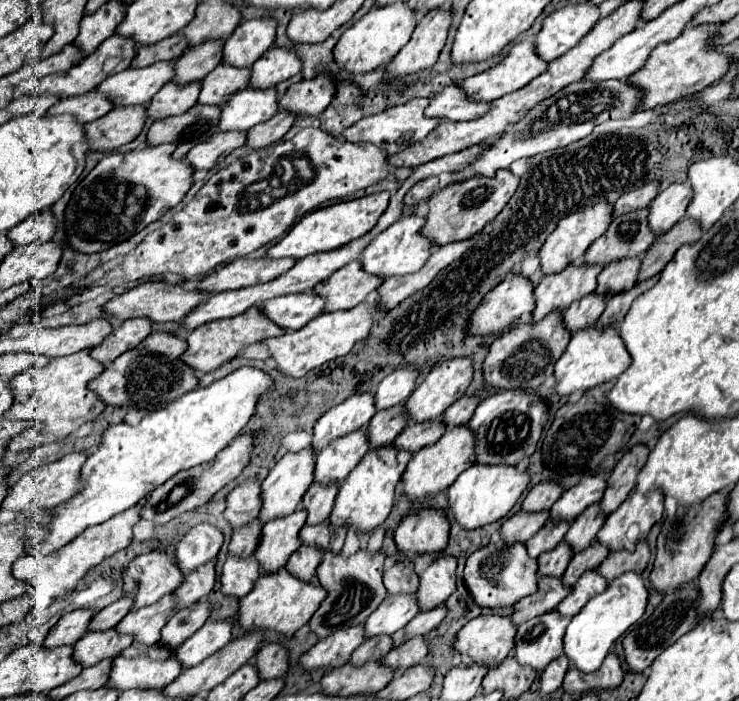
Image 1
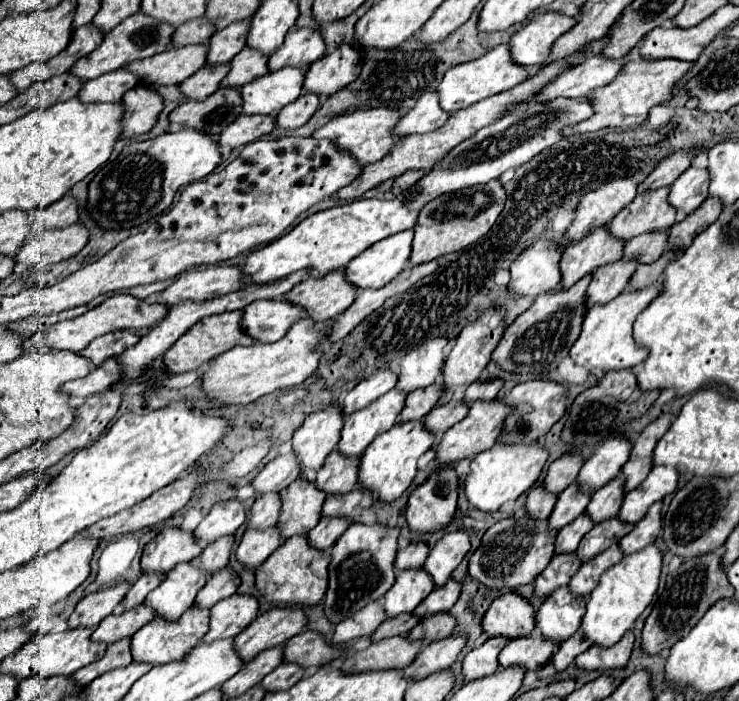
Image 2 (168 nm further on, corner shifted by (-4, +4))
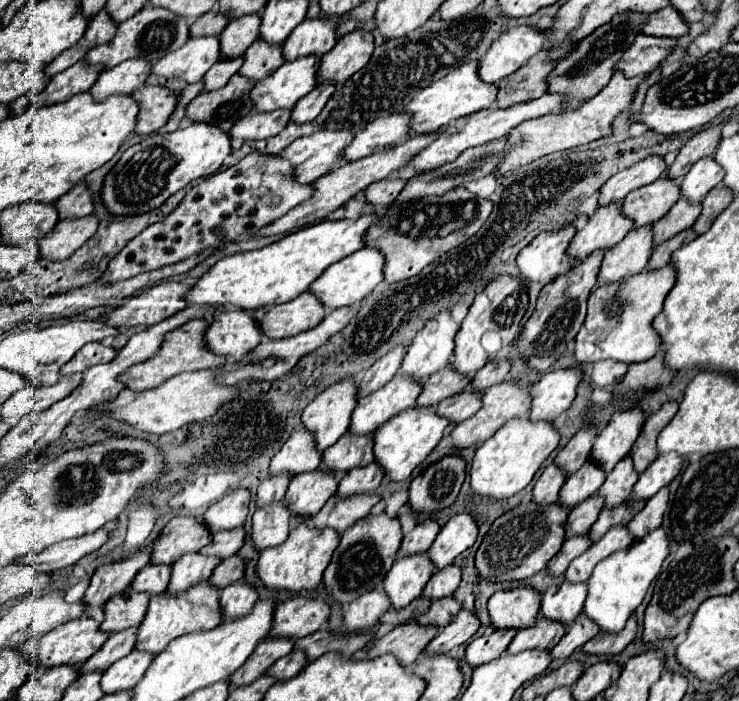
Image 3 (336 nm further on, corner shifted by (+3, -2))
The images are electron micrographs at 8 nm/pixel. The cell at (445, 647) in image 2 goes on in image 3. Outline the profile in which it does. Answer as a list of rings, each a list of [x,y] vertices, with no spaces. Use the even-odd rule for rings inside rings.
[[[461,609],[459,615],[427,645],[427,655],[447,655],[455,647],[459,647],[463,641],[467,641],[475,631],[479,629],[479,619],[467,611]]]

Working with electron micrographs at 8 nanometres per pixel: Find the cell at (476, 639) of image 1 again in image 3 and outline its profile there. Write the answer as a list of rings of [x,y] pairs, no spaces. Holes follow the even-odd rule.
[[[531,587],[499,591],[489,599],[489,617],[495,629],[527,629],[535,623],[541,597]]]

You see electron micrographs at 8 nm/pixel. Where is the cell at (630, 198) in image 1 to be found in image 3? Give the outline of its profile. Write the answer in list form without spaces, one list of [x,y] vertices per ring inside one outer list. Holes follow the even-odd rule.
[[[713,125],[713,127],[707,127],[707,129],[699,131],[697,135],[693,135],[687,141],[687,145],[679,151],[675,161],[667,167],[665,177],[673,179],[673,181],[681,181],[699,159],[711,157],[715,153],[715,147],[719,145],[721,129],[723,129],[723,125]]]

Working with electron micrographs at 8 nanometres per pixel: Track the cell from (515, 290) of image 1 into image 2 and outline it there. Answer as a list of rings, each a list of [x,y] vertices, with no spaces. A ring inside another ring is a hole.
[[[536,241],[512,263],[510,273],[510,297],[530,295],[538,297],[538,293],[546,293],[558,287],[562,279],[558,261],[562,255],[562,247],[554,241]]]

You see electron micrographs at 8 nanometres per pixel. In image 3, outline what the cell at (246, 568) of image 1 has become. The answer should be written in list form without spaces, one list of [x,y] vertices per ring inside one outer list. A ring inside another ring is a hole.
[[[283,501],[257,509],[253,515],[253,529],[249,537],[253,547],[257,551],[263,551],[267,547],[283,543],[289,535],[289,517],[291,513],[283,505]]]

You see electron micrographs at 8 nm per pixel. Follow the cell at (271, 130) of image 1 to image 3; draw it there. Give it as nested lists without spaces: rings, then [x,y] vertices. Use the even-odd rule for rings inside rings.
[[[321,83],[311,93],[307,93],[303,99],[297,101],[297,107],[291,109],[291,121],[293,123],[309,123],[319,115],[329,101],[331,93],[335,91],[333,83]]]

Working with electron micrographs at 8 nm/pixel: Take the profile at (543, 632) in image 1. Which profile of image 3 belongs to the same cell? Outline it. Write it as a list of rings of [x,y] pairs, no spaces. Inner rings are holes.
[[[561,581],[561,585],[553,585],[545,591],[541,597],[541,617],[547,621],[557,621],[569,627],[583,611],[587,595],[587,585],[567,585],[567,581]]]

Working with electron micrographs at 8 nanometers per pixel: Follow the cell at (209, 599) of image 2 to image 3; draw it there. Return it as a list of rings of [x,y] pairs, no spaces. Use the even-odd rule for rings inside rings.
[[[233,555],[233,557],[221,561],[215,567],[215,571],[209,577],[209,583],[213,583],[213,587],[217,587],[217,589],[225,589],[227,585],[231,585],[237,579],[241,579],[243,577],[243,571],[245,571],[243,559],[237,557],[237,555]]]

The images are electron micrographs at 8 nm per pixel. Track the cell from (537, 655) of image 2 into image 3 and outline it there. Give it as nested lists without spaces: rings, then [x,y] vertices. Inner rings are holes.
[[[537,619],[533,627],[517,631],[517,635],[513,637],[505,653],[515,655],[521,651],[529,651],[529,649],[545,651],[547,647],[551,649],[553,645],[557,645],[563,635],[565,635],[565,629],[559,627],[559,623],[543,623],[543,619]]]

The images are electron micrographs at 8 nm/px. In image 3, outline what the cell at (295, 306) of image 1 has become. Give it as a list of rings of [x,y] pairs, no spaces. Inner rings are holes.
[[[225,309],[211,321],[205,343],[217,355],[243,361],[251,351],[255,351],[263,337],[263,329],[251,311]]]

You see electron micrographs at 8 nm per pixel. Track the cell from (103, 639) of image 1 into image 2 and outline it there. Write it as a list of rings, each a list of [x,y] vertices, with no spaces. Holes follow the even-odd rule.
[[[142,603],[134,609],[114,613],[114,615],[108,615],[106,619],[102,619],[98,629],[92,633],[92,639],[104,641],[104,643],[114,643],[122,637],[132,637],[144,623],[148,623],[152,619],[154,619],[154,609],[150,609],[148,605]]]

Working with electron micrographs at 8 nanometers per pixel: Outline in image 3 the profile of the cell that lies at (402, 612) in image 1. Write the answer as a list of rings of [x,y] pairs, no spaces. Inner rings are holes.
[[[427,553],[399,557],[385,577],[385,593],[389,597],[391,607],[403,609],[411,601],[415,601],[423,593],[433,571],[435,569],[431,567]]]

